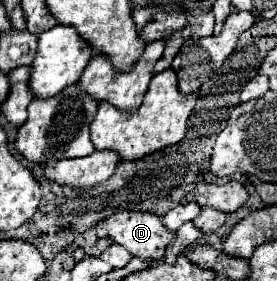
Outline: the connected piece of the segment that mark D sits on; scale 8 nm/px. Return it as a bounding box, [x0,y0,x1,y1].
[95,211,175,263]

